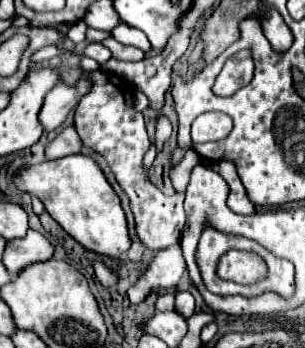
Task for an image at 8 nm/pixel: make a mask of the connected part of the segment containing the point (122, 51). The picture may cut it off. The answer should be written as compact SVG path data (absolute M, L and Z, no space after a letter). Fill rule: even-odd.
M113 37L103 39L101 45L105 45L115 59L121 59L121 61L139 61L139 59L143 59L143 51L141 49L131 47L131 45L123 45L123 43L115 41Z

